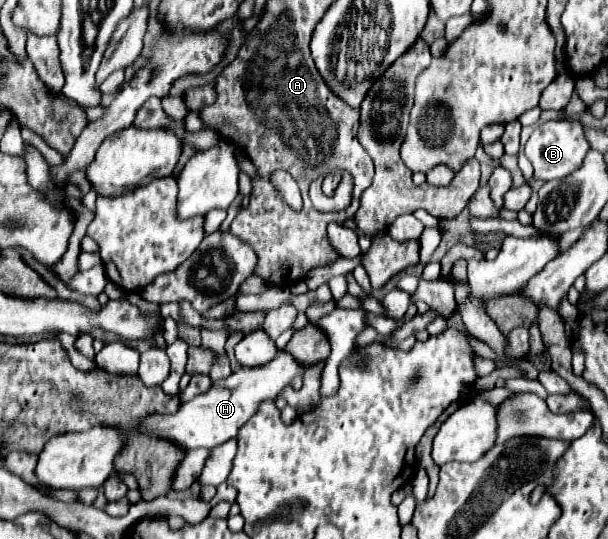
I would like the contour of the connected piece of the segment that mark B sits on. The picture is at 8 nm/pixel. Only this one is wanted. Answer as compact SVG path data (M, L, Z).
M552 119L552 121L540 123L540 127L530 135L530 139L524 147L524 153L534 167L534 177L542 179L542 181L568 177L568 173L574 173L576 169L580 169L588 151L590 151L590 147L588 147L582 123L568 121L568 119Z

